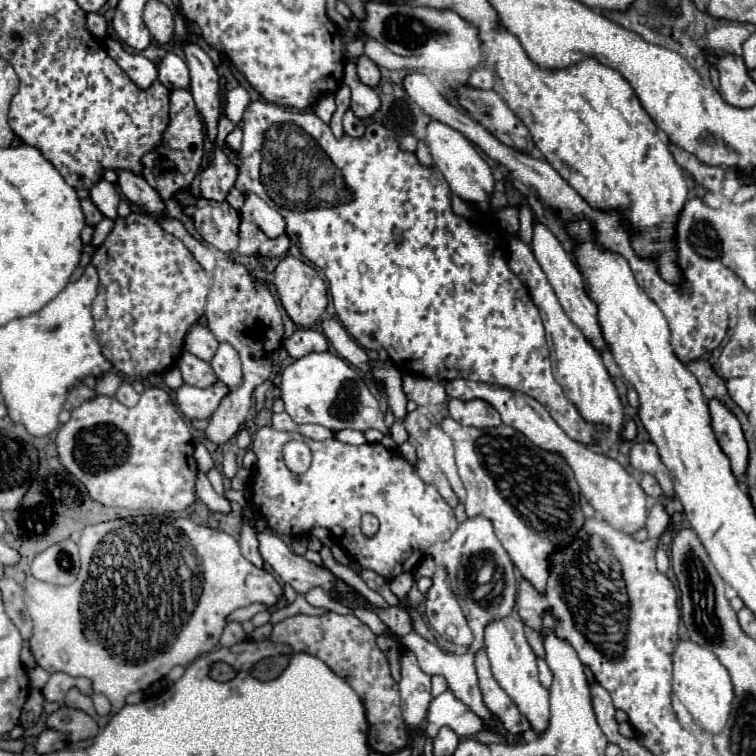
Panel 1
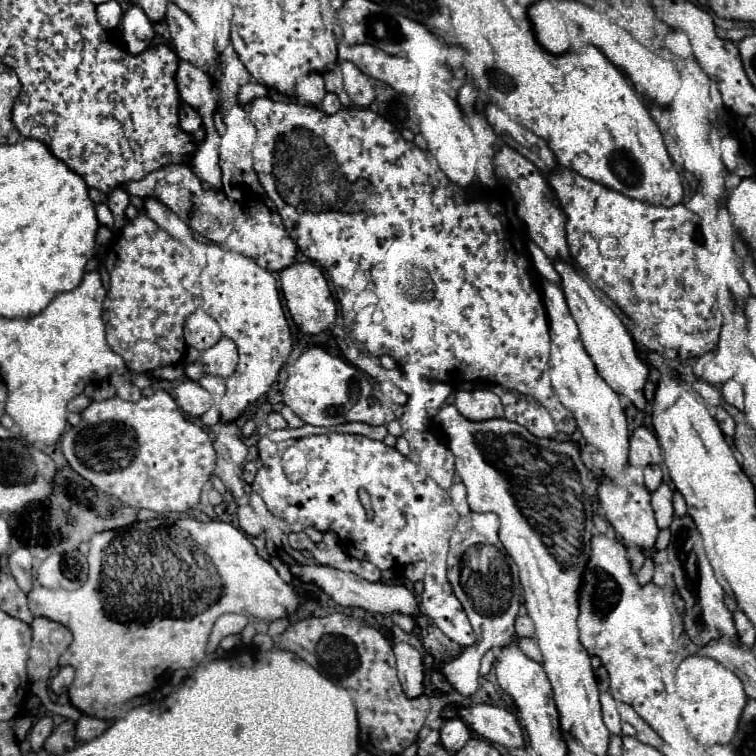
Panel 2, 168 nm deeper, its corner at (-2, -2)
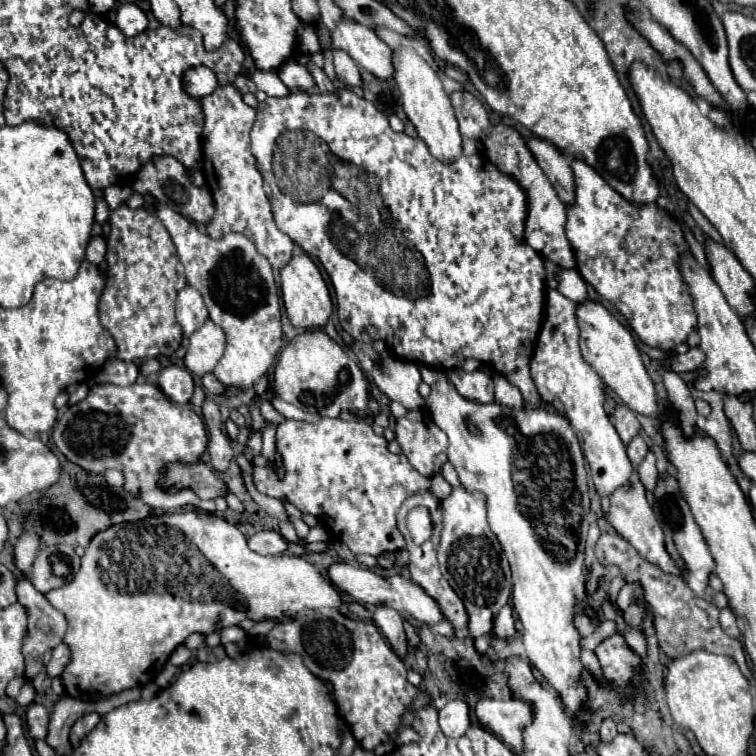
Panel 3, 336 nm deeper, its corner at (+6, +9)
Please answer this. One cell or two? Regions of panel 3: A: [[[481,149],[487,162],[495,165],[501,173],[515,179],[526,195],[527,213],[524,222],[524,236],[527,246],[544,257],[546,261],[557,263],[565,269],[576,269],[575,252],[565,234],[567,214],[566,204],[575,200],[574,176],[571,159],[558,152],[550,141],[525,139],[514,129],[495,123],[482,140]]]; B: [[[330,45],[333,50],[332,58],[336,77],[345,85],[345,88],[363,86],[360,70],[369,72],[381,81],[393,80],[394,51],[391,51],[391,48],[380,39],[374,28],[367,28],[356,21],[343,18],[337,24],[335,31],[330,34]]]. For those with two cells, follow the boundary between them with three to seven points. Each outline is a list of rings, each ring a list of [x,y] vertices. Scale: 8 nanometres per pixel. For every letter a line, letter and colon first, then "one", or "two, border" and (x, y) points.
A: two, border (526, 139), (526, 148), (565, 204)
B: two, border (333, 51), (335, 49), (342, 50), (360, 69)

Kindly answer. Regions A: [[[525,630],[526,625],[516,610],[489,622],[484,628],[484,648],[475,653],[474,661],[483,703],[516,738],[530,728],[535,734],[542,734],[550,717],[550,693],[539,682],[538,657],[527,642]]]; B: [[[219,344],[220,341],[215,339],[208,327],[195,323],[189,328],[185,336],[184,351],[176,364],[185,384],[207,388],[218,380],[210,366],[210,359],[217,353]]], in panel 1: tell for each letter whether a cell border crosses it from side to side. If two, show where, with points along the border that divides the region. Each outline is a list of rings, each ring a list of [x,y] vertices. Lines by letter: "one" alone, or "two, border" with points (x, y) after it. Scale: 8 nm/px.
A: two, border (484, 648), (494, 680), (516, 705), (518, 711), (531, 727)
B: two, border (184, 351), (188, 351), (209, 363)

